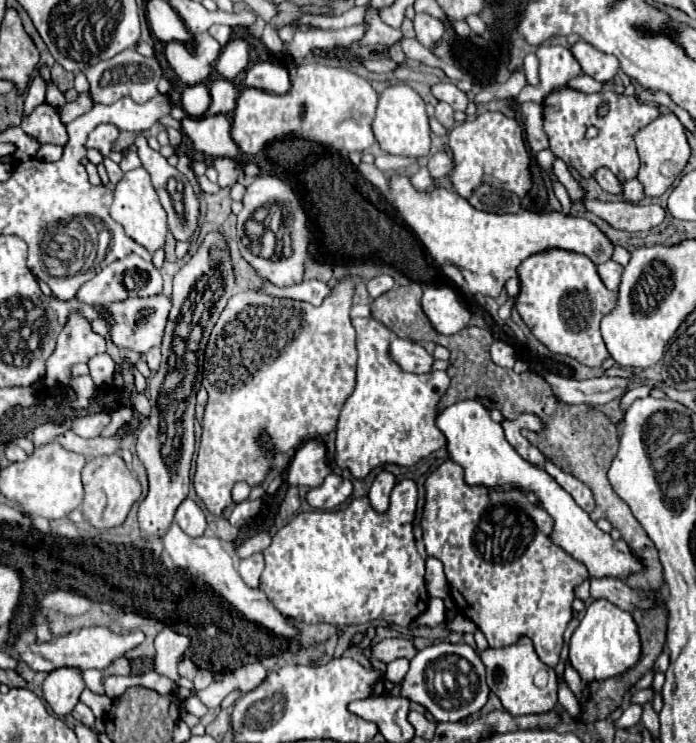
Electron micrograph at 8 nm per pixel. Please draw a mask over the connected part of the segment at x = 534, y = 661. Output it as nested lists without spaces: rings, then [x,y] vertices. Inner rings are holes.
[[[521,635],[515,643],[507,645],[507,647],[487,647],[483,651],[479,651],[479,657],[485,665],[485,675],[487,675],[487,685],[489,689],[501,699],[503,707],[511,713],[511,715],[531,715],[531,713],[545,713],[551,711],[557,705],[557,675],[555,671],[545,665],[535,647],[533,641],[527,635]],[[539,669],[545,669],[549,673],[549,683],[545,687],[537,687],[533,683],[533,677]]]

